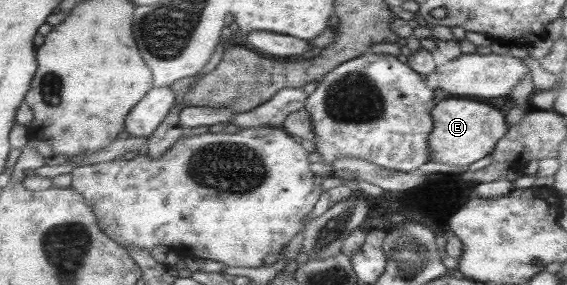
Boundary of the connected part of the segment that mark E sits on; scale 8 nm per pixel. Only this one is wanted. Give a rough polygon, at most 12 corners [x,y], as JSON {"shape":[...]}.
{"shape":[[441,100],[430,114],[429,161],[468,166],[508,127],[499,110]]}

